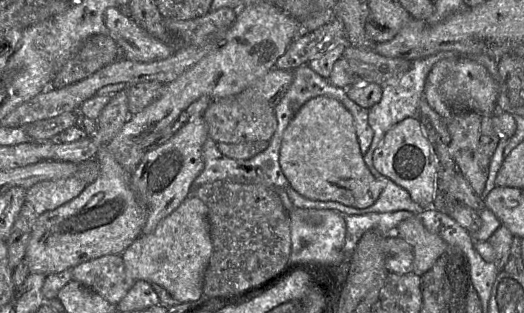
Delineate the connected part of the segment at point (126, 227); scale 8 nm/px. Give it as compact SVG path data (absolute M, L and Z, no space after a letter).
M123 89L115 93L103 108L96 120L96 131L90 135L98 147L94 158L100 166L97 179L87 185L83 192L73 200L37 217L24 256L30 273L47 276L72 269L83 262L105 255L121 255L141 235L146 223L147 211L132 189L132 173L126 171L108 149L108 144L120 132L128 118L128 96L126 90Z

